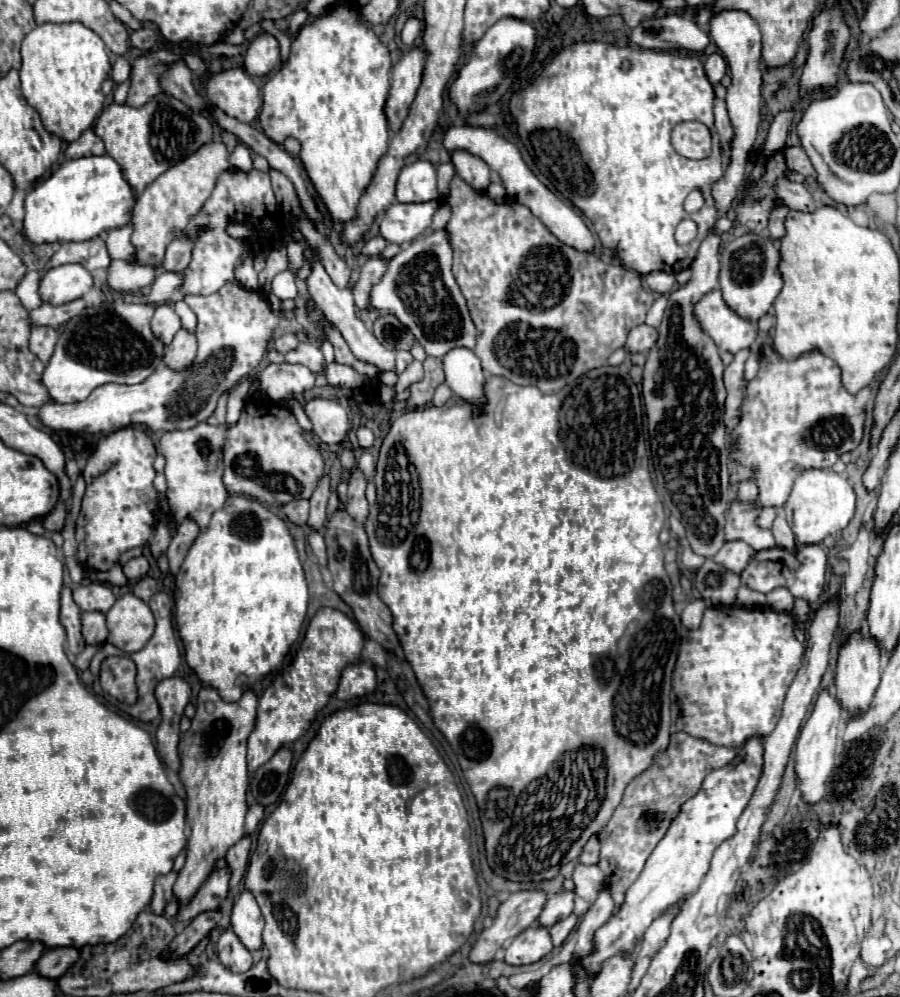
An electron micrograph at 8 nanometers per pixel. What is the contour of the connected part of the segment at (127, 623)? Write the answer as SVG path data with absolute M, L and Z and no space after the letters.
M132 593L116 599L112 609L106 613L106 623L110 631L106 641L126 653L140 651L140 647L148 643L156 627L154 613L150 611L148 603Z

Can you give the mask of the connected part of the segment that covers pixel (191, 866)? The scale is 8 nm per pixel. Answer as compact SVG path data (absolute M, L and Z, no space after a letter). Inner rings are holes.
M202 687L196 699L196 715L190 729L180 739L182 771L180 781L186 787L186 821L190 827L188 855L178 879L174 895L180 903L188 903L198 887L208 879L216 859L224 857L228 847L238 843L244 835L246 819L246 791L248 791L248 765L246 741L254 729L258 697L246 689L238 701L224 701L214 687Z

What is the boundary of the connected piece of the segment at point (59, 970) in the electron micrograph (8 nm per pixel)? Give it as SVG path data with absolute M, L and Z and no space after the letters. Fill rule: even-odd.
M66 947L48 949L36 961L32 971L36 971L40 977L46 977L46 979L58 979L76 961L76 955L78 955L78 951L72 949L72 947L68 947L68 949Z

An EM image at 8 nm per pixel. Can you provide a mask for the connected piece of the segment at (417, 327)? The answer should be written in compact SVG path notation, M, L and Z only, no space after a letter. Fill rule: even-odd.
M444 229L402 245L400 253L388 261L388 269L380 283L370 289L370 305L378 311L394 313L432 357L444 357L456 347L474 349L476 329L452 275L452 249L448 247L448 235Z

